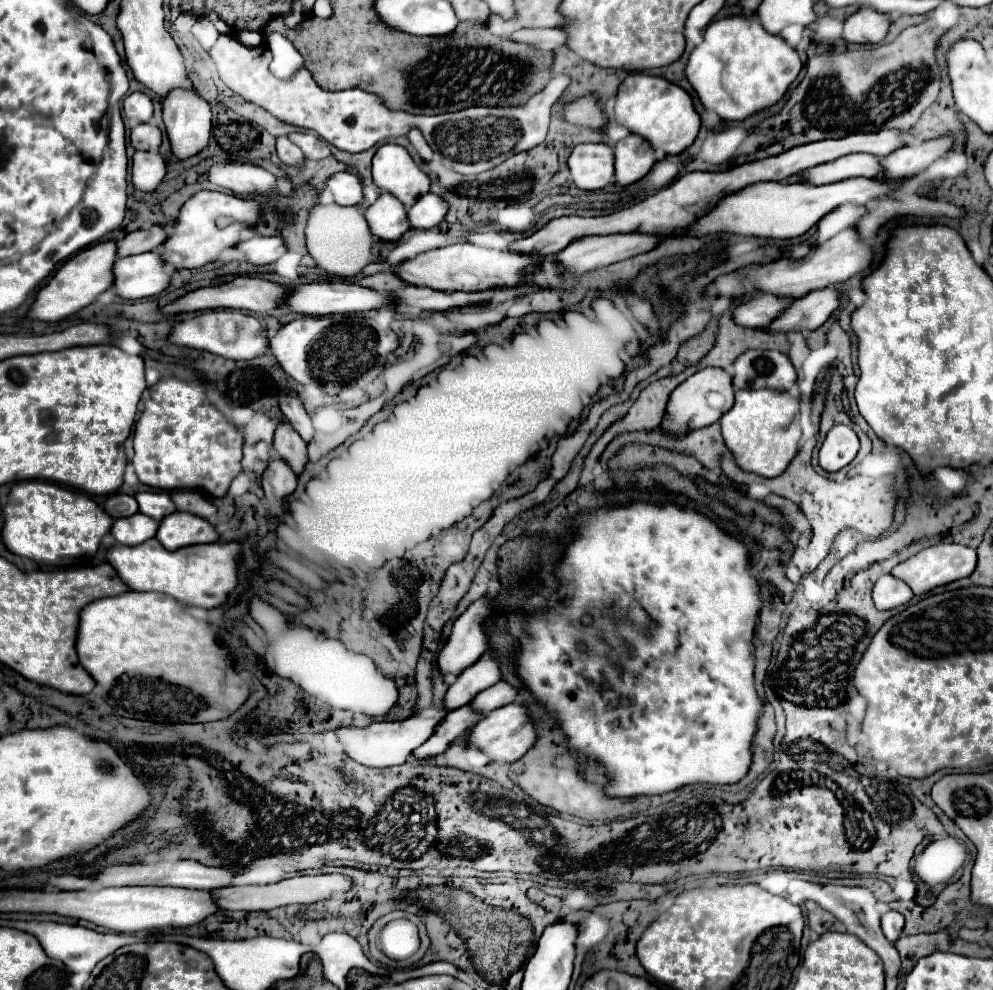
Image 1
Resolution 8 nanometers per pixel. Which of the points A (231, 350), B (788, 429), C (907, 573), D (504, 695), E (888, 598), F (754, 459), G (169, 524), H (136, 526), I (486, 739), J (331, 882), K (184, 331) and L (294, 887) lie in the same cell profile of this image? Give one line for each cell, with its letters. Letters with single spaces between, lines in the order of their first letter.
A K
B F
C
D
E
G
H
I
J L

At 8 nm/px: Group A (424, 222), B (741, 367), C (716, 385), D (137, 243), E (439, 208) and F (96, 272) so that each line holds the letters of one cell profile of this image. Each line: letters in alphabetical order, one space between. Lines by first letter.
A E
B
C
D
F

